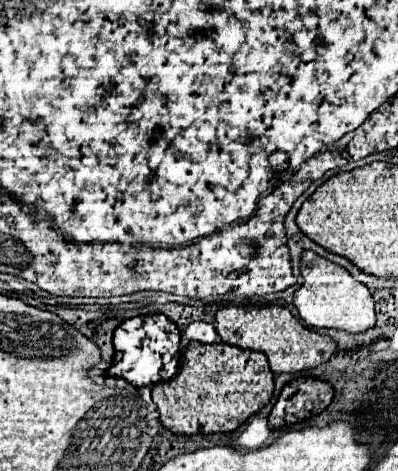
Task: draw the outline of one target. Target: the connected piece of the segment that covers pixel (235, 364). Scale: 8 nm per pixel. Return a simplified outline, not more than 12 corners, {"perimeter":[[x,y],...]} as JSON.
{"perimeter":[[192,341],[152,385],[172,433],[230,433],[272,399],[260,351]]}

